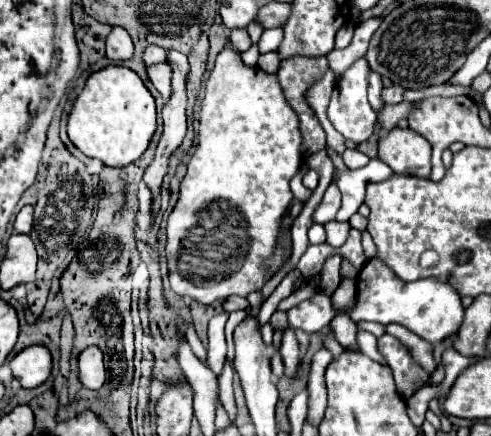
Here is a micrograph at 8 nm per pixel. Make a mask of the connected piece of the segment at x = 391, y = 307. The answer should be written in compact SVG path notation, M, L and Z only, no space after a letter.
M377 258L369 260L365 268L359 272L357 302L353 308L347 310L347 314L351 316L353 322L369 320L369 322L379 322L383 326L401 324L431 344L439 344L449 336L457 334L463 322L461 298L457 296L457 292L453 292L453 288L433 278L403 282L393 274L393 270L387 264L383 264Z

